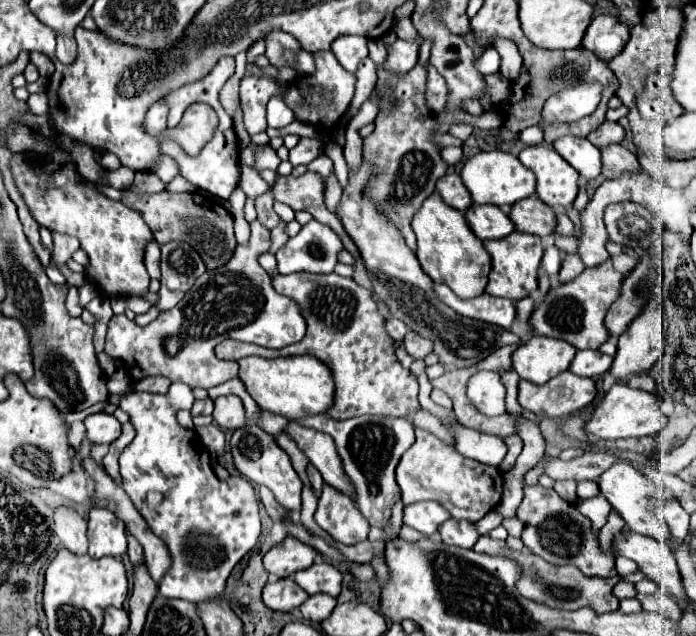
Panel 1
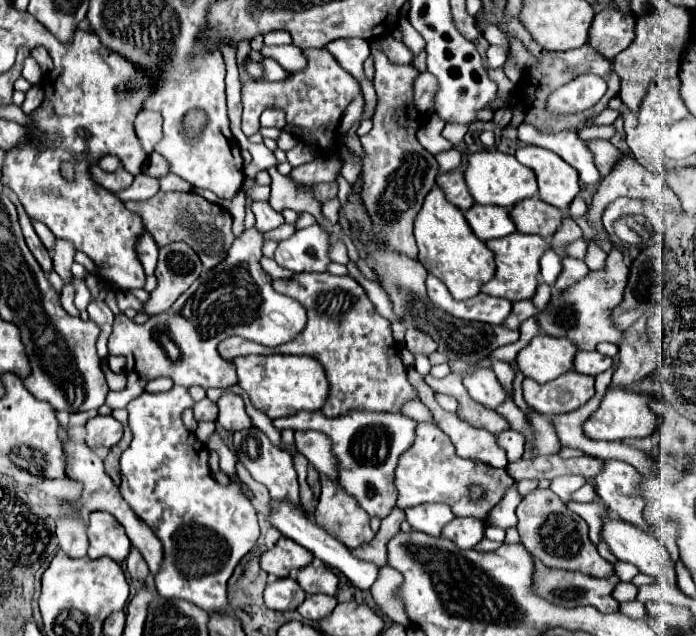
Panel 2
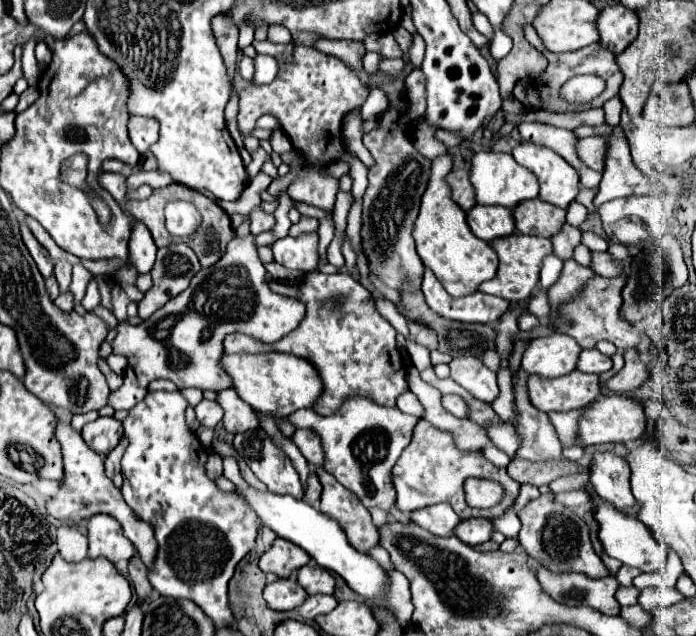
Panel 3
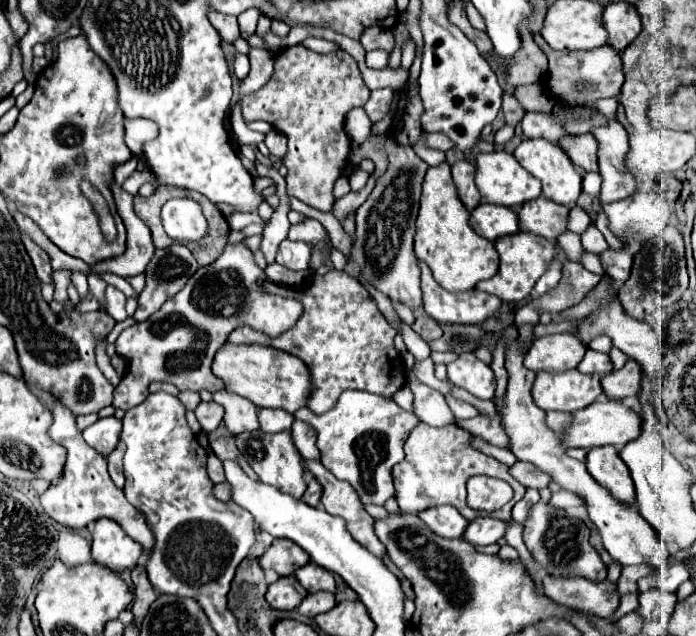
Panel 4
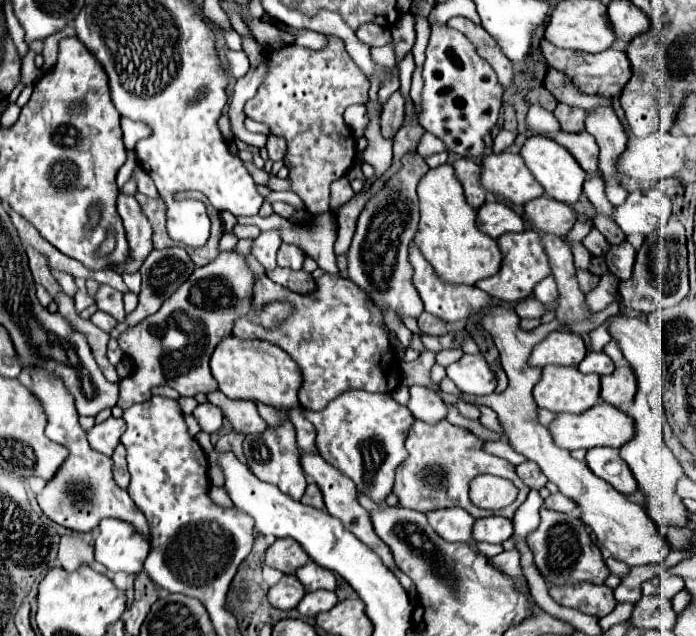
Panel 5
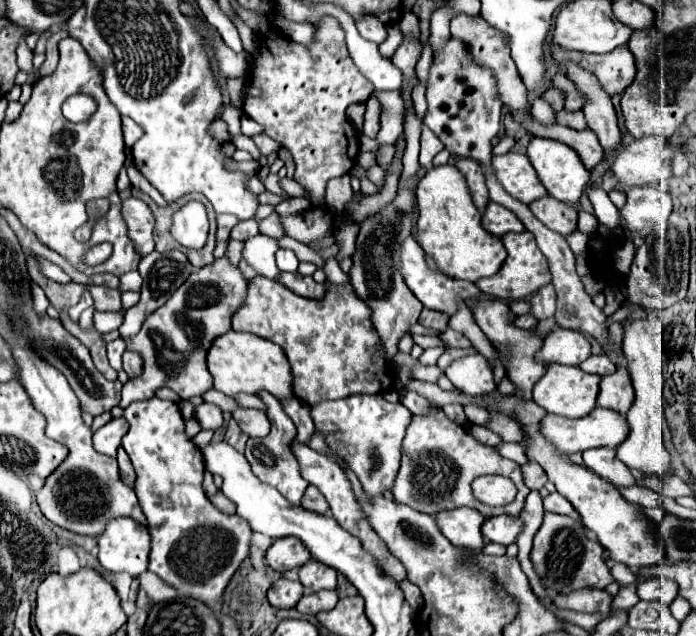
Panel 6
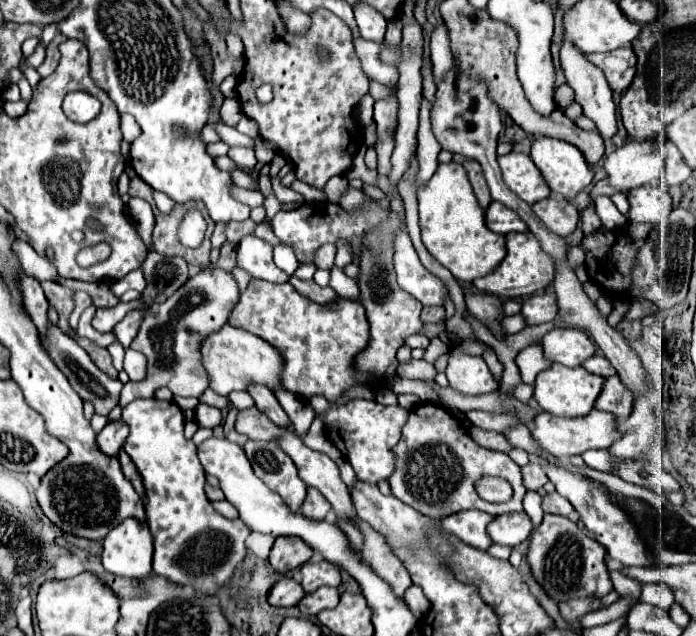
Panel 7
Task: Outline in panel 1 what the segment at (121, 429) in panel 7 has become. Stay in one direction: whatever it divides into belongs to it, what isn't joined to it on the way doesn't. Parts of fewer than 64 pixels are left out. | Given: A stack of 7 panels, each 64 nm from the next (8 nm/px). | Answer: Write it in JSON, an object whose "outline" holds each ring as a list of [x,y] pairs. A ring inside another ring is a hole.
{"outline":[[[106,412],[88,416],[84,420],[84,426],[86,426],[90,442],[94,444],[110,444],[120,436],[120,422],[112,414],[106,414]]]}

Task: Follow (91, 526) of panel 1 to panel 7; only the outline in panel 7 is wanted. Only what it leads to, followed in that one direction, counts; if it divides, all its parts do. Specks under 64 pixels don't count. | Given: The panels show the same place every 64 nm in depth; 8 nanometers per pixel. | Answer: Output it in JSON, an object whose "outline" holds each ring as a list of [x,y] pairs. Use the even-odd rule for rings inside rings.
{"outline":[[[122,520],[102,540],[102,566],[118,576],[142,580],[152,572],[152,534],[146,522]]]}

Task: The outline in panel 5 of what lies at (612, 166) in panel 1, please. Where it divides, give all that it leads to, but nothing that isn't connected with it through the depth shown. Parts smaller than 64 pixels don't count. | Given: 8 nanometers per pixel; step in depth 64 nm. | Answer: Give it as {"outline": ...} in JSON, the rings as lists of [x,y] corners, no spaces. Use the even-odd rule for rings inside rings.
{"outline":[[[556,132],[550,136],[554,142],[564,146],[574,160],[580,164],[586,174],[594,174],[598,170],[598,144],[592,134],[588,132],[578,132],[578,134],[568,134],[568,132]]]}

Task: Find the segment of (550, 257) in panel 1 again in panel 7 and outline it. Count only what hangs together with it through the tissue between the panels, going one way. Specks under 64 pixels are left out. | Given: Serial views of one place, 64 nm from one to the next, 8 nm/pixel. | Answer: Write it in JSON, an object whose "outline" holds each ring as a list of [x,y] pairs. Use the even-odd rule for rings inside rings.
{"outline":[[[532,294],[522,304],[522,316],[528,324],[542,324],[546,320],[554,320],[558,312],[556,296],[554,294]]]}

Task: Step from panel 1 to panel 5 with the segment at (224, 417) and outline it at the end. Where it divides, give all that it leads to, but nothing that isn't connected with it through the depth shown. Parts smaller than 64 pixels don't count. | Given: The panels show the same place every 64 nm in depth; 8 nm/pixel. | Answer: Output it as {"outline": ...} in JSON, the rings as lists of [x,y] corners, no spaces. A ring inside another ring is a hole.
{"outline":[[[220,390],[210,392],[208,400],[222,408],[222,412],[230,420],[234,432],[260,434],[266,430],[266,422],[260,418],[256,404],[252,404],[248,400],[232,400],[232,398],[224,396]]]}

